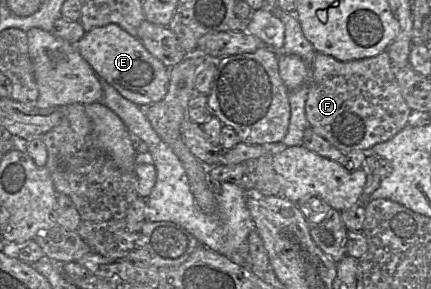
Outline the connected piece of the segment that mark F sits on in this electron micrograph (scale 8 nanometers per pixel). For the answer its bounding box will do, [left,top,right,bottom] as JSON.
[305,51,413,155]

